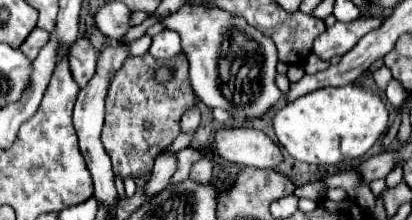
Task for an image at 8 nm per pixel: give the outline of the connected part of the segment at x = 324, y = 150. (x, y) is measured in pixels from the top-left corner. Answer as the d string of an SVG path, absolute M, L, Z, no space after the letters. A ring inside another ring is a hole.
M360 85L312 91L282 107L274 119L278 143L296 159L314 165L334 165L362 157L386 131L388 109L384 101Z

